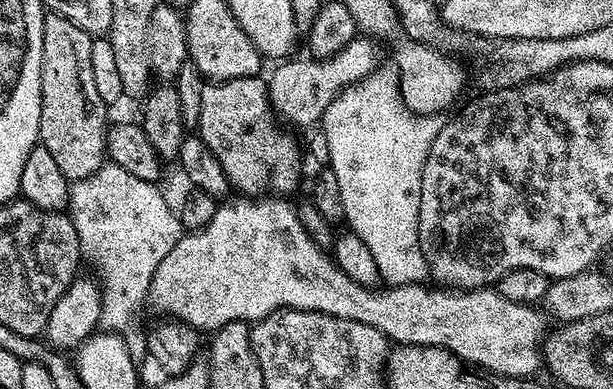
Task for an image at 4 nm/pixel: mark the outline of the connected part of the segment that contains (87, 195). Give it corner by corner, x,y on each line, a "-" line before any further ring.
105,163
93,175
74,182
71,186
69,216
77,231
80,254
95,268
94,276
103,293
101,299
101,319
98,328
102,332
115,332
124,339
142,340
145,335
144,326
137,323
141,305
147,301
149,283
153,283
153,271
161,264
161,259
173,251
185,230
179,221
178,212
167,202
165,194
159,190
156,182
137,179
125,168
112,163

